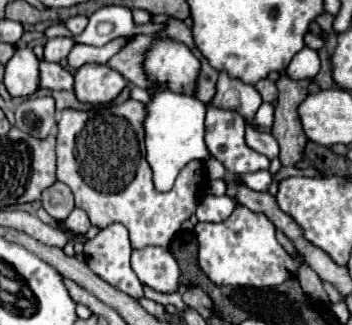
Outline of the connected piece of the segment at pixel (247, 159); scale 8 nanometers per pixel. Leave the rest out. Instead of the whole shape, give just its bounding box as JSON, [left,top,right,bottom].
[205,107,269,185]

